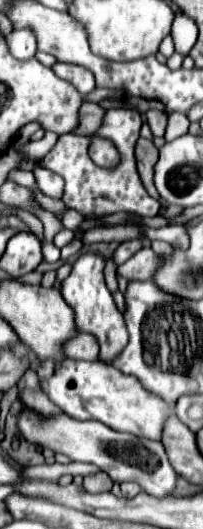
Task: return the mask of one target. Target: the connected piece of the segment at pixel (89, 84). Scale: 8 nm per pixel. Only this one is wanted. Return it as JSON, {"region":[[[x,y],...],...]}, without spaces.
{"region":[[[55,63],[51,67],[59,79],[69,81],[81,95],[87,95],[95,88],[95,77],[91,75],[89,69],[79,67],[79,65],[67,65],[67,63]]]}

